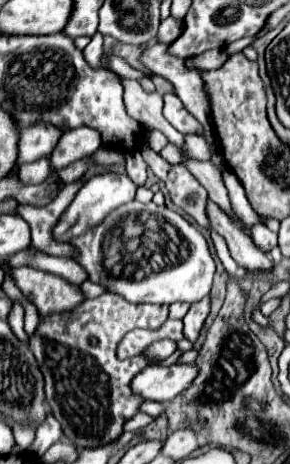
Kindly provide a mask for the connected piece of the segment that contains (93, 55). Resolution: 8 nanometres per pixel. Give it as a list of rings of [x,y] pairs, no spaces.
[[[96,32],[88,44],[88,47],[84,49],[84,57],[86,61],[92,65],[92,67],[100,67],[100,59],[103,55],[103,35]]]

